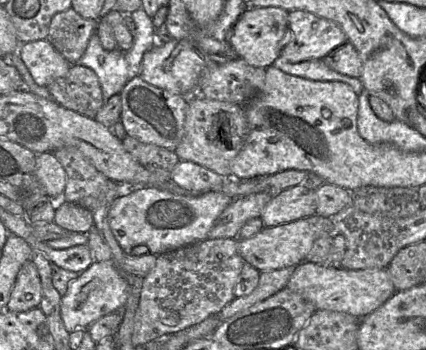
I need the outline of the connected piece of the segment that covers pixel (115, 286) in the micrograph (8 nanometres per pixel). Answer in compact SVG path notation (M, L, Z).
M112 260L94 261L86 270L72 280L64 296L61 297L60 315L65 329L71 333L76 329L87 329L91 324L115 311L121 311L130 295L130 283Z

